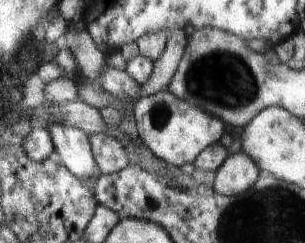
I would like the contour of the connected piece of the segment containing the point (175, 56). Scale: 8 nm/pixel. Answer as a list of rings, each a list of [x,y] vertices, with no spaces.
[[[178,30],[169,33],[168,46],[161,57],[153,61],[153,70],[146,84],[141,85],[141,97],[148,97],[158,92],[168,91],[174,74],[188,48],[188,31]]]

